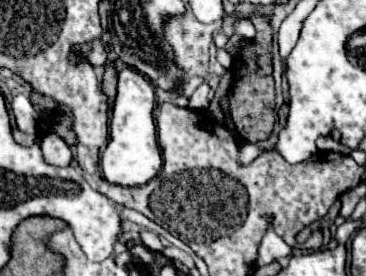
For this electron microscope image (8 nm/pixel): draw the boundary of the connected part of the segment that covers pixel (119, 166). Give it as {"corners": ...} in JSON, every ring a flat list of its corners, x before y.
{"corners":[[132,68,120,70,110,114,110,140,108,148,102,154,102,174,108,182,120,186,142,186,158,174,162,166,162,156,156,138,154,106,156,94,151,82]]}

